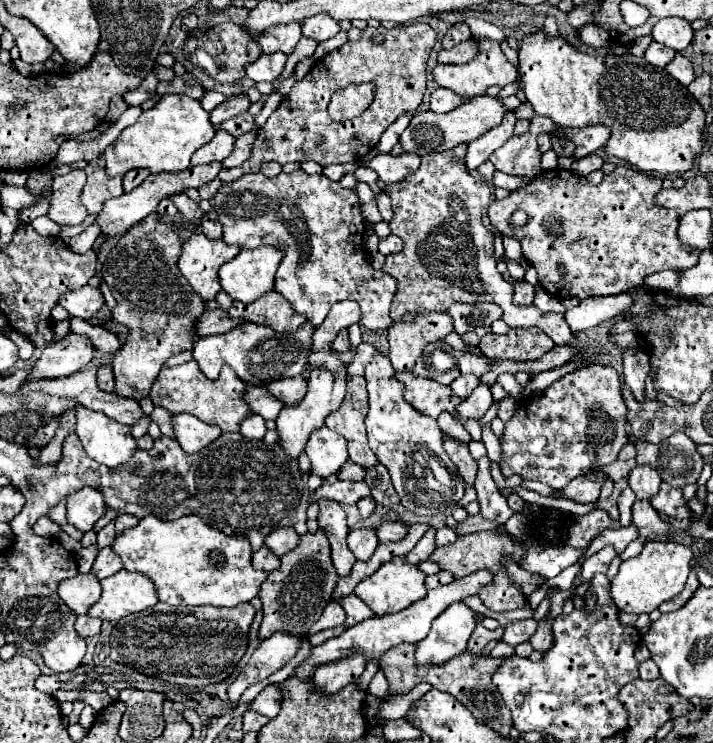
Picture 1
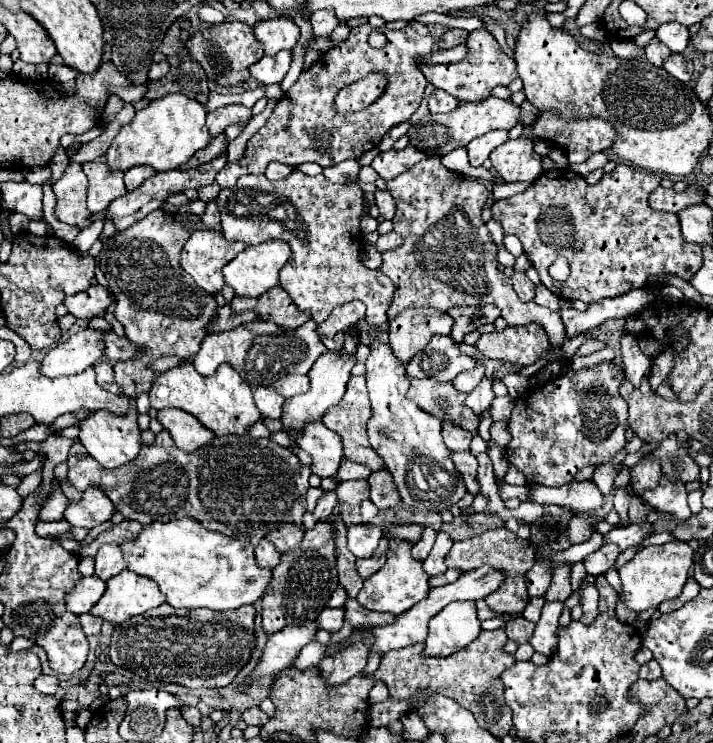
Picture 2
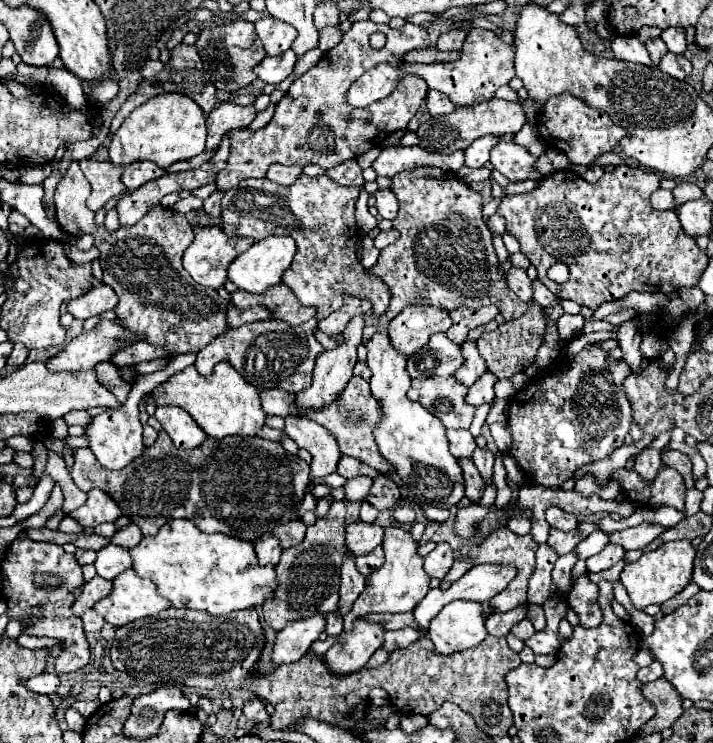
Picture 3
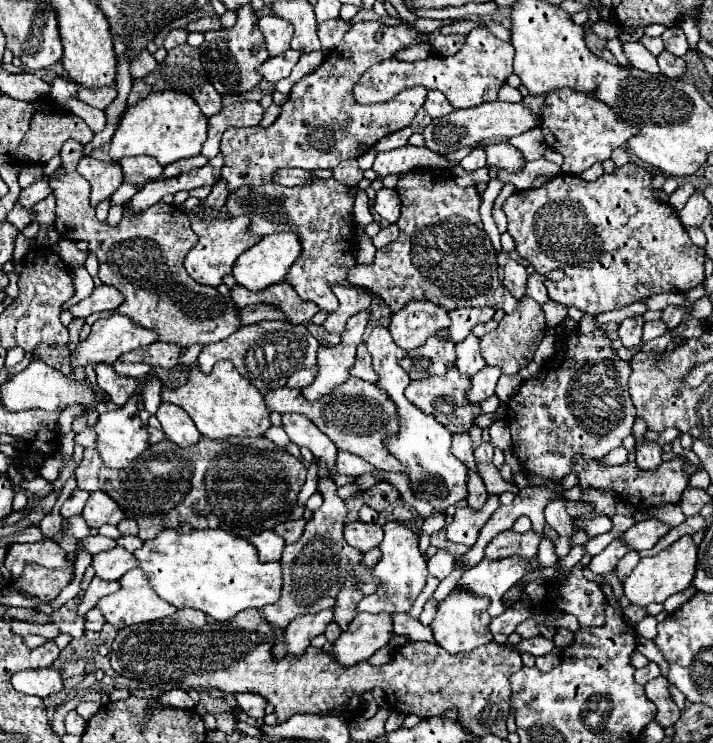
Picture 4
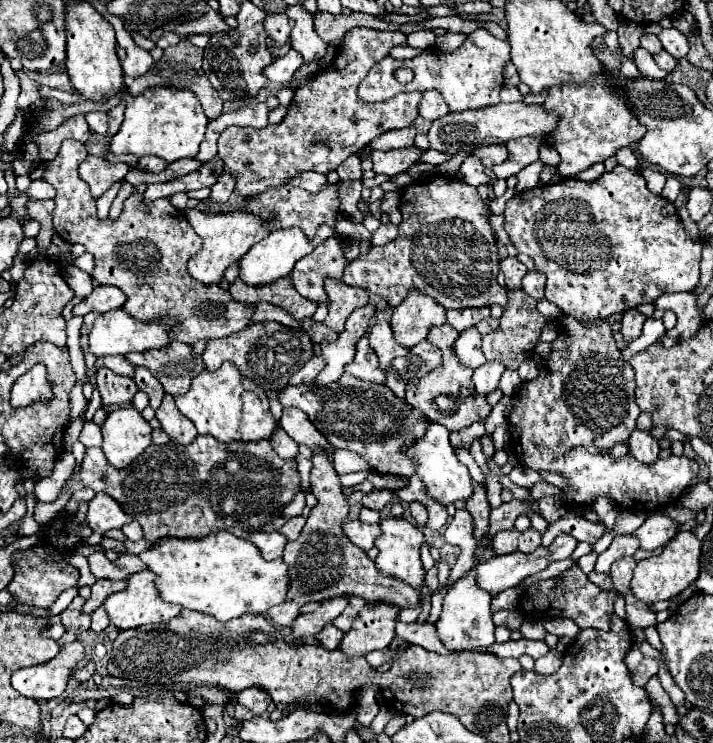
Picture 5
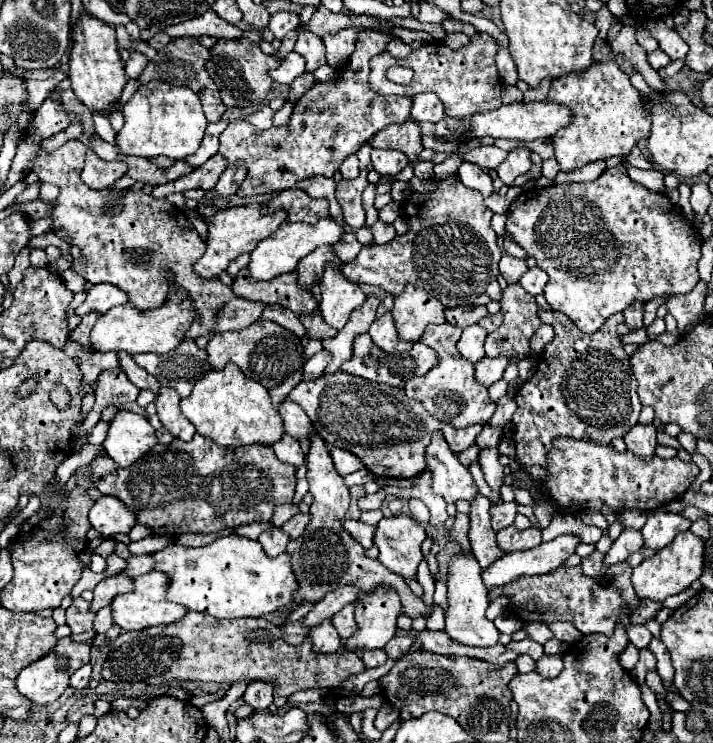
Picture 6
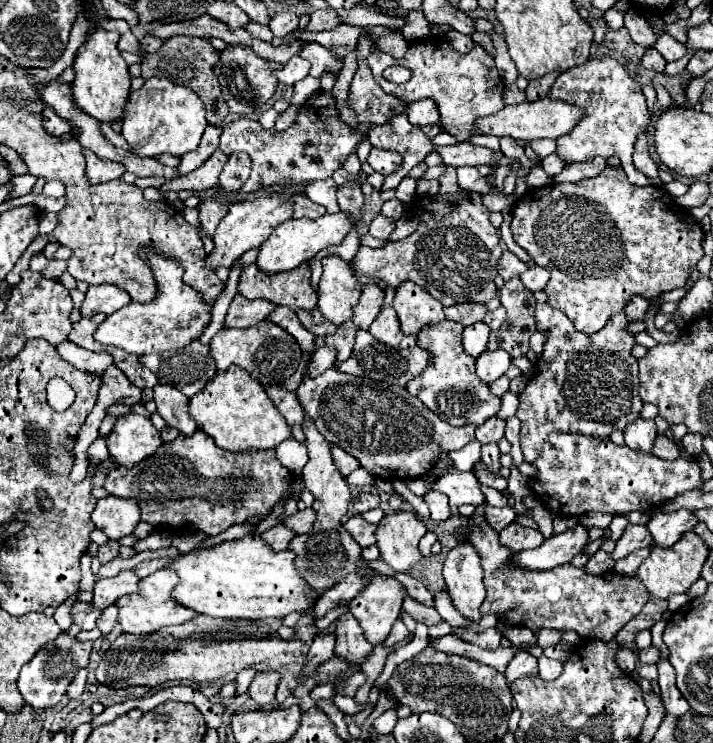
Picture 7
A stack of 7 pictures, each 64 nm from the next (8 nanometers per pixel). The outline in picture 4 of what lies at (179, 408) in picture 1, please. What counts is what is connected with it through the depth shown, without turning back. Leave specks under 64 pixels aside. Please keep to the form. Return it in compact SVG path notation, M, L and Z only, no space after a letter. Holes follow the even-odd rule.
M228 360L218 362L212 368L212 374L202 374L198 368L192 368L186 384L182 386L162 386L162 400L180 406L194 420L196 428L208 438L256 438L262 436L266 428L270 428L270 412L264 406L262 392L254 388L244 376L240 376Z

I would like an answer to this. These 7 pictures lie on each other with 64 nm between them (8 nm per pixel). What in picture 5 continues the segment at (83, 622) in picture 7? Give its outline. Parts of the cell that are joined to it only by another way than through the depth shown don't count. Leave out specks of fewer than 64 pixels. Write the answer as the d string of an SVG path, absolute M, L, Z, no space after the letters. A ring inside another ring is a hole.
M70 604L62 614L60 614L62 626L66 628L66 632L72 634L82 634L84 630L88 630L91 624L89 614L82 612L82 604Z

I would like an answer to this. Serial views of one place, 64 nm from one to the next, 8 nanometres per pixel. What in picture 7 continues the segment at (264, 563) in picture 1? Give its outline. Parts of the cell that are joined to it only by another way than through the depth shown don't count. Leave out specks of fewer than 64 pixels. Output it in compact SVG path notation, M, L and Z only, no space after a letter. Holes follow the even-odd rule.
M280 524L280 526L274 526L274 528L266 530L266 532L262 532L260 538L262 538L266 544L270 544L272 550L280 552L280 550L286 550L286 548L288 548L288 542L294 538L294 534L292 534L292 530L288 530L286 526Z

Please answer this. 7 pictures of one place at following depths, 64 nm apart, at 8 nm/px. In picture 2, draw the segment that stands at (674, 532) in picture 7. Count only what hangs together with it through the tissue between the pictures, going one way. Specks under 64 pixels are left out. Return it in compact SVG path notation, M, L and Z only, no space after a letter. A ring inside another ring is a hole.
M628 524L624 528L612 528L608 534L604 534L602 544L614 542L620 550L626 550L628 546L640 544L648 534L652 534L652 524Z

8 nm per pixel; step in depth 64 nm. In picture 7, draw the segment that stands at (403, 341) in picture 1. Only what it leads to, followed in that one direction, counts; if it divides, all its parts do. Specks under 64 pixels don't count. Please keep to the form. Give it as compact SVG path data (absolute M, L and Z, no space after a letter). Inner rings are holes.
M404 282L400 288L396 288L392 308L396 310L400 328L406 336L418 334L424 324L436 324L438 320L444 320L444 306L424 288L412 282Z

